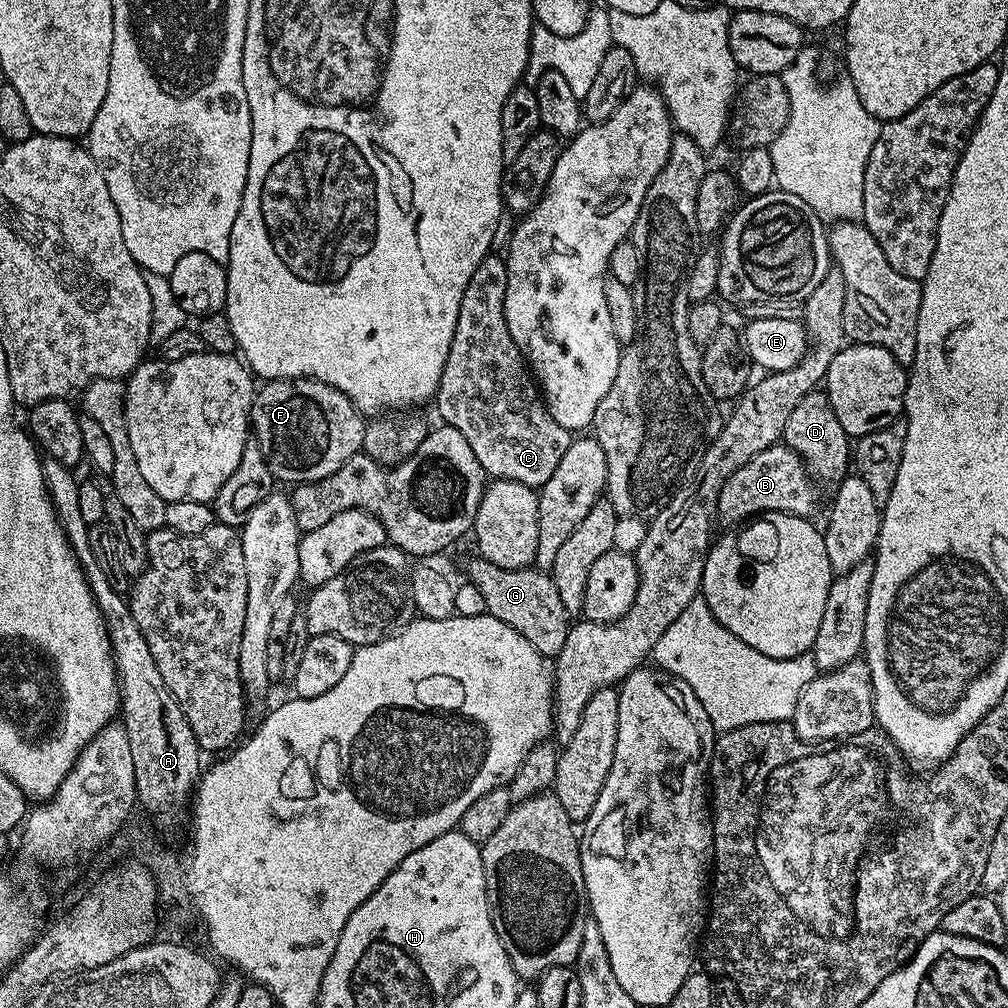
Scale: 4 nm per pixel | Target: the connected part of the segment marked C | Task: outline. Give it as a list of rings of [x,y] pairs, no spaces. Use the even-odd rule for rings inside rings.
[[[486,254],[482,258],[482,262],[478,262],[478,270],[474,270],[474,274],[470,274],[470,282],[466,282],[466,290],[462,294],[462,306],[458,306],[458,322],[454,326],[454,338],[450,342],[450,354],[446,354],[446,366],[442,366],[442,378],[438,382],[434,405],[436,404],[437,410],[440,411],[441,417],[439,419],[445,424],[454,426],[454,430],[461,432],[466,437],[466,442],[470,442],[474,455],[478,457],[478,462],[482,462],[482,470],[485,474],[497,480],[522,482],[533,490],[539,490],[544,487],[544,483],[550,478],[550,474],[554,474],[558,462],[562,462],[562,454],[566,454],[566,450],[572,445],[574,436],[569,429],[558,426],[558,422],[554,422],[554,418],[548,412],[548,405],[544,403],[543,399],[538,398],[538,385],[525,361],[524,355],[518,350],[516,337],[510,334],[510,330],[506,326],[505,302],[505,257],[500,254]]]

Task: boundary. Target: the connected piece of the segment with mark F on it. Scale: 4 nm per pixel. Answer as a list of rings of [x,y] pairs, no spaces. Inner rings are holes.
[[[311,378],[269,380],[261,385],[252,397],[250,428],[277,481],[285,480],[288,486],[295,486],[326,478],[326,474],[334,474],[342,462],[363,449],[365,417],[354,407],[352,400],[342,394],[342,390]]]

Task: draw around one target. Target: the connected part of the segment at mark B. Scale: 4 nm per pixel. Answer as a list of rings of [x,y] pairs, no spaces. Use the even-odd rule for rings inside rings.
[[[781,442],[772,444],[762,454],[754,454],[746,466],[734,470],[718,494],[716,515],[728,524],[743,525],[761,514],[785,512],[791,516],[811,517],[816,508],[817,485],[809,476],[804,460],[793,448]]]

